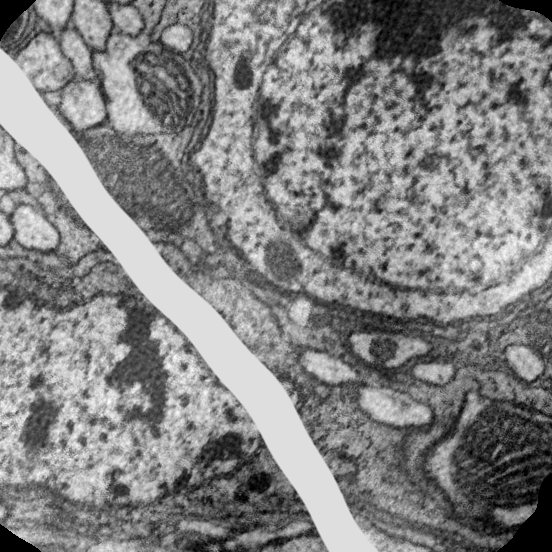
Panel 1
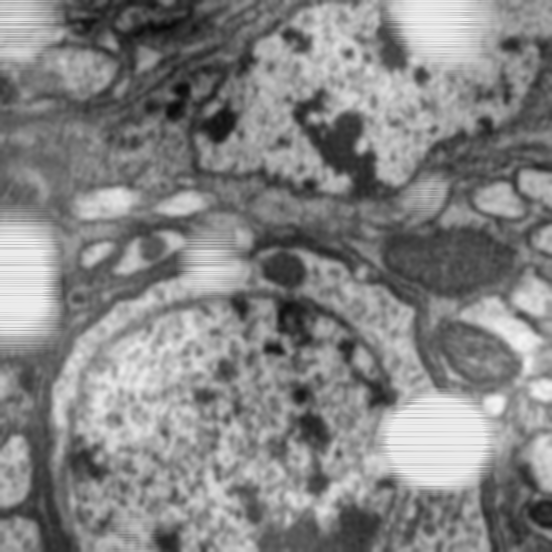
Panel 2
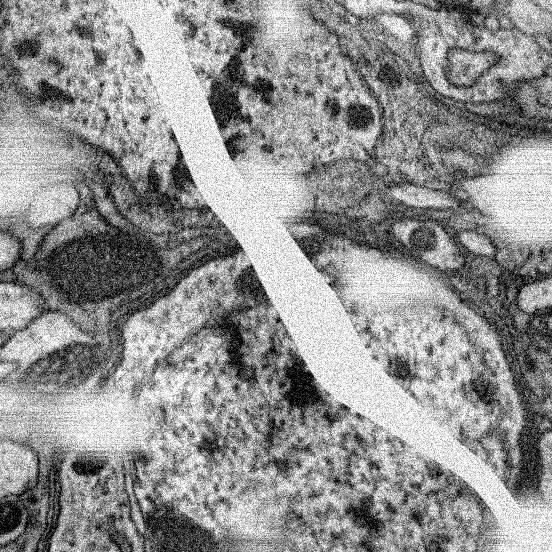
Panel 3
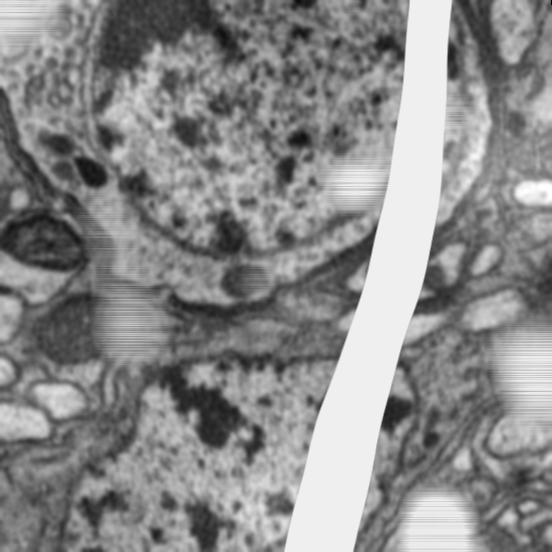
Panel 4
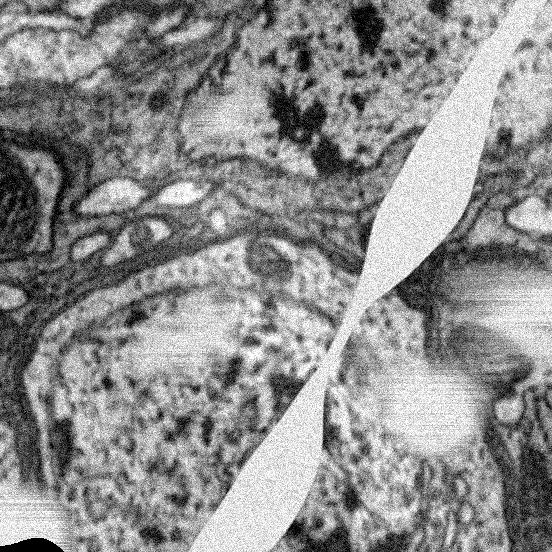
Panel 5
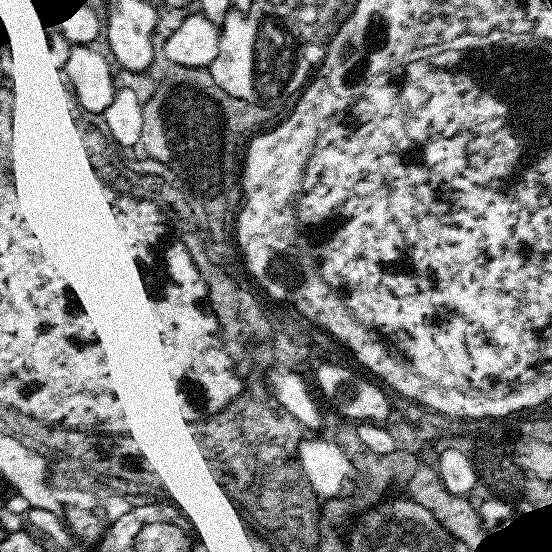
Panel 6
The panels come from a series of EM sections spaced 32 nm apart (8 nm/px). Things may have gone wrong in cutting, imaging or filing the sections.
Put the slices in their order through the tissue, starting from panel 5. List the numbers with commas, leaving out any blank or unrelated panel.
5, 1, 2, 4, 6, 3

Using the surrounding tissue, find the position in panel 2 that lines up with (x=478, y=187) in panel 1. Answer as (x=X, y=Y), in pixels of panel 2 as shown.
(x=156, y=442)

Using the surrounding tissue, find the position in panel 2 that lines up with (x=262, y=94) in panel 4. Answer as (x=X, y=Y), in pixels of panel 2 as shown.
(x=230, y=449)

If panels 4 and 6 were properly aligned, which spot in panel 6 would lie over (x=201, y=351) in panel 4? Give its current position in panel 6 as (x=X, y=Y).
(x=200, y=260)

